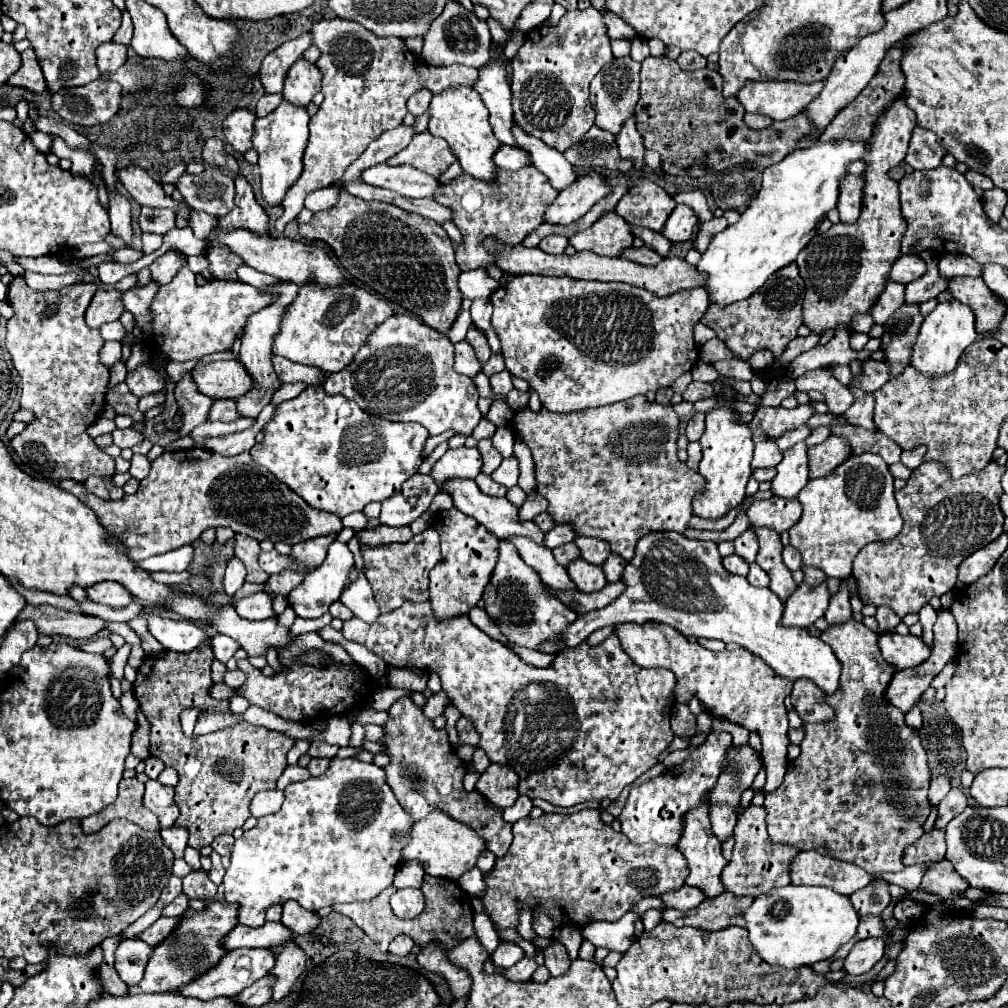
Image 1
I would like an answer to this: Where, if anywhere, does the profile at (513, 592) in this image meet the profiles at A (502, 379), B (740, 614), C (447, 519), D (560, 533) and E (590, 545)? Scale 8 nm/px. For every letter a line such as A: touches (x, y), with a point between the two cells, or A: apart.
A: apart
B: touches (568, 626)
C: touches (492, 571)
D: apart
E: apart

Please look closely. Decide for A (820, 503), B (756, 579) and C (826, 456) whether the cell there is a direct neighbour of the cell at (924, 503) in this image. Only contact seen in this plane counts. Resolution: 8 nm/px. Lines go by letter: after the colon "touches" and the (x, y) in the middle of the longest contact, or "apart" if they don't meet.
A: touches (882, 540)
B: apart
C: apart

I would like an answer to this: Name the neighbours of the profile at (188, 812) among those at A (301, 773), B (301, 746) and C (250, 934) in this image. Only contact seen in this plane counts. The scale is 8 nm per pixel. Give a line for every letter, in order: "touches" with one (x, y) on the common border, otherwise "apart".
A: touches (280, 776)
B: touches (288, 752)
C: apart

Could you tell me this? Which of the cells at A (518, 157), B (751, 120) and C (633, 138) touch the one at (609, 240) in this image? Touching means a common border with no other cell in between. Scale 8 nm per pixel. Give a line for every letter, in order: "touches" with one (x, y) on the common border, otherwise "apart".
A: apart
B: apart
C: apart

